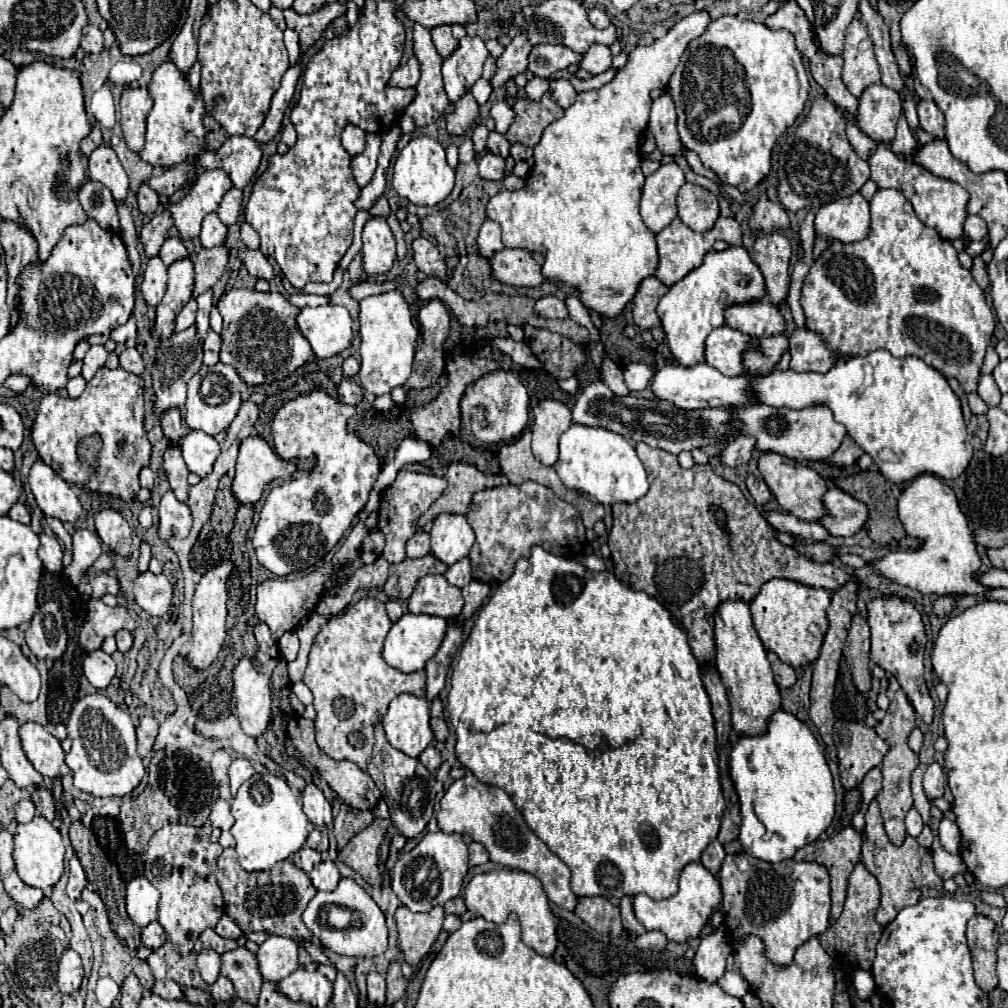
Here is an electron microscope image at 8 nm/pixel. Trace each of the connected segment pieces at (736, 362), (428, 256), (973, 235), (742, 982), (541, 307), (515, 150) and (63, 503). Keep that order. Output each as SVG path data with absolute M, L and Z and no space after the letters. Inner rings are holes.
M722 325L714 329L708 339L706 339L706 349L704 349L704 361L724 373L726 377L738 377L742 375L742 353L746 349L750 337L744 333Z
M418 237L412 241L412 251L414 251L414 263L416 263L418 271L446 281L448 275L446 275L444 257L438 253L438 249L432 241L428 241L426 237Z
M968 215L964 223L964 233L968 235L970 241L980 241L988 233L986 221L980 215Z
M726 971L726 975L718 979L718 985L726 993L730 993L734 997L744 997L748 993L748 989L750 989L750 985L746 983L746 979L740 973L732 973L732 971Z
M548 295L548 297L542 297L536 301L536 307L534 311L546 319L564 319L568 317L568 307L564 301L560 301L558 297L554 295Z
M516 143L516 145L510 147L510 155L514 157L514 161L530 161L532 155L534 155L534 151L528 149L528 147L524 147L524 145L520 145L520 143Z
M40 459L30 469L30 489L46 517L54 517L72 525L80 519L80 499L70 489L70 485Z

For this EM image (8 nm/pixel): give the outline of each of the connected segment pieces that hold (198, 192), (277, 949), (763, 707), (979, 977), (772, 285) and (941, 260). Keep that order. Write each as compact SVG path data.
M214 169L198 175L186 195L176 203L172 203L166 195L159 195L160 203L170 211L182 241L190 241L200 235L202 219L218 209L218 203L230 187L232 183L228 175L220 169Z
M270 935L256 953L260 973L266 981L280 981L296 971L298 965L298 945L288 937Z
M724 601L714 611L714 623L716 667L730 699L732 725L740 735L758 735L766 729L768 717L780 709L780 693L764 645L754 629L750 605L746 601Z
M976 915L968 921L968 945L974 961L974 977L982 991L990 993L996 985L996 949L998 949L998 927L984 915Z
M780 233L760 235L754 241L754 261L758 263L766 279L770 301L776 305L786 301L786 295L788 295L790 257L792 257L790 241Z
M878 189L870 203L871 225L866 239L856 243L830 241L824 253L810 267L802 285L802 309L806 315L806 327L818 331L828 347L842 351L840 357L868 355L876 349L886 349L894 357L916 355L928 365L938 369L944 377L956 377L966 393L976 391L980 365L990 345L994 331L994 315L986 303L986 295L974 281L972 273L958 261L956 249L950 241L940 239L936 231L930 231L914 213L912 205L898 189Z

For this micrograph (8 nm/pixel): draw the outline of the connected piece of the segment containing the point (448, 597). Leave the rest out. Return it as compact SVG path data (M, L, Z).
M426 575L414 587L408 609L410 613L428 613L438 617L456 617L464 599L458 587L450 585L444 575Z

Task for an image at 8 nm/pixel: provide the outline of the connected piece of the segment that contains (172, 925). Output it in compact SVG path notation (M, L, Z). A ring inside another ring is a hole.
M164 825L156 831L148 843L144 853L144 875L150 883L160 891L160 905L158 905L158 923L164 927L168 941L174 945L178 955L188 955L204 929L214 929L220 917L224 915L224 901L220 887L216 883L216 859L220 857L222 847L220 843L212 843L210 835L204 829L190 827L190 825Z

